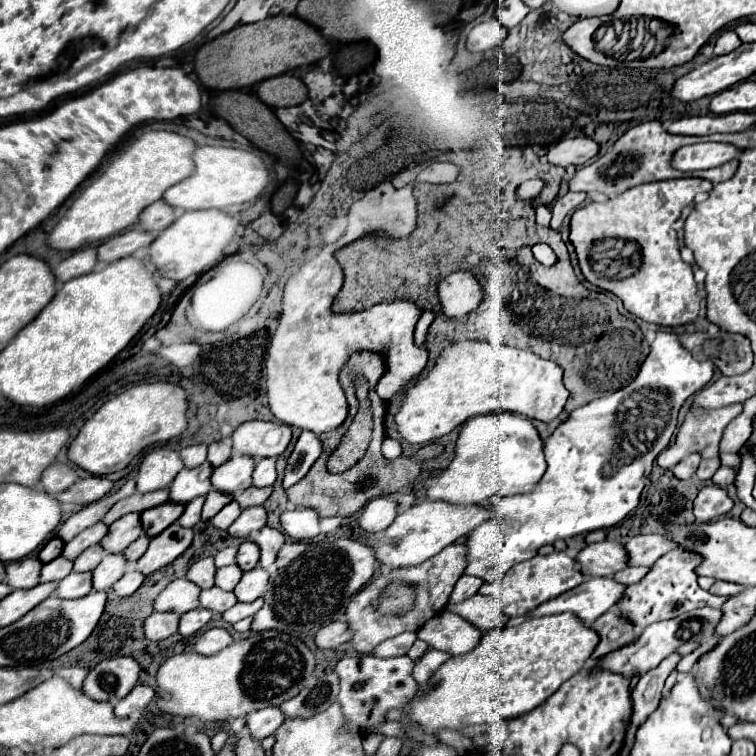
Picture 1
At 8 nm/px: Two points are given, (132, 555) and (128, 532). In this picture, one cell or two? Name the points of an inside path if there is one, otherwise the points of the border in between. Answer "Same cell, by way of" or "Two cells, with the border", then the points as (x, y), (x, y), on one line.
Two cells, with the border (123, 554), (125, 552), (125, 549), (127, 549), (127, 547), (129, 547), (129, 545), (131, 545), (133, 541), (136, 541), (144, 532)

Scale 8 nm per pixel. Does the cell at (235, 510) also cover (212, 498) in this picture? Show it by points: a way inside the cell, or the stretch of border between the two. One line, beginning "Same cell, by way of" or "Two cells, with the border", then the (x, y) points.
Two cells, with the border (209, 523), (210, 520), (217, 513), (219, 513), (219, 511), (221, 511), (221, 509), (223, 509), (225, 505), (228, 505), (234, 498)

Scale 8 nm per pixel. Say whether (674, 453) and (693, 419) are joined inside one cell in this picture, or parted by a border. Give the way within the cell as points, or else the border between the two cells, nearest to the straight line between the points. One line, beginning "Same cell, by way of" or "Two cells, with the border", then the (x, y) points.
Same cell, by way of (686, 438)

